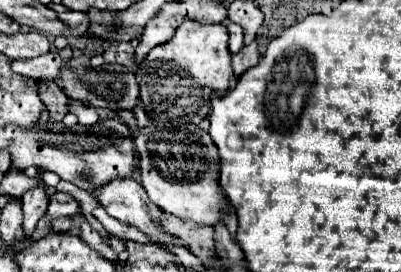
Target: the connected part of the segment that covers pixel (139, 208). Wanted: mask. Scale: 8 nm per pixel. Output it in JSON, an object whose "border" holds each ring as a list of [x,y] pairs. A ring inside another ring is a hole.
{"border":[[[132,178],[112,180],[104,186],[100,186],[98,190],[94,190],[92,196],[112,218],[116,218],[124,224],[136,226],[150,238],[178,244],[178,240],[174,240],[172,236],[162,236],[162,232],[158,232],[158,228],[154,228],[154,220],[158,220],[160,210],[148,200],[140,182],[136,182]]]}

